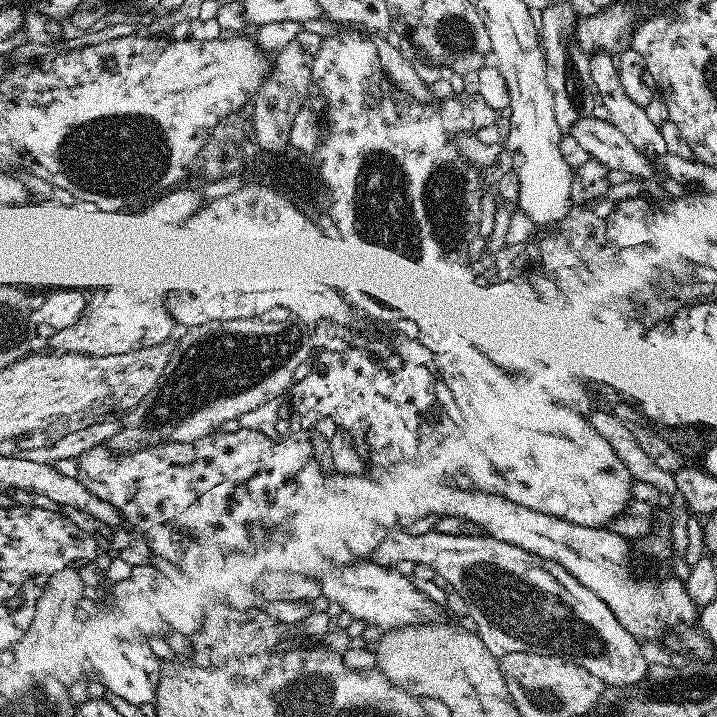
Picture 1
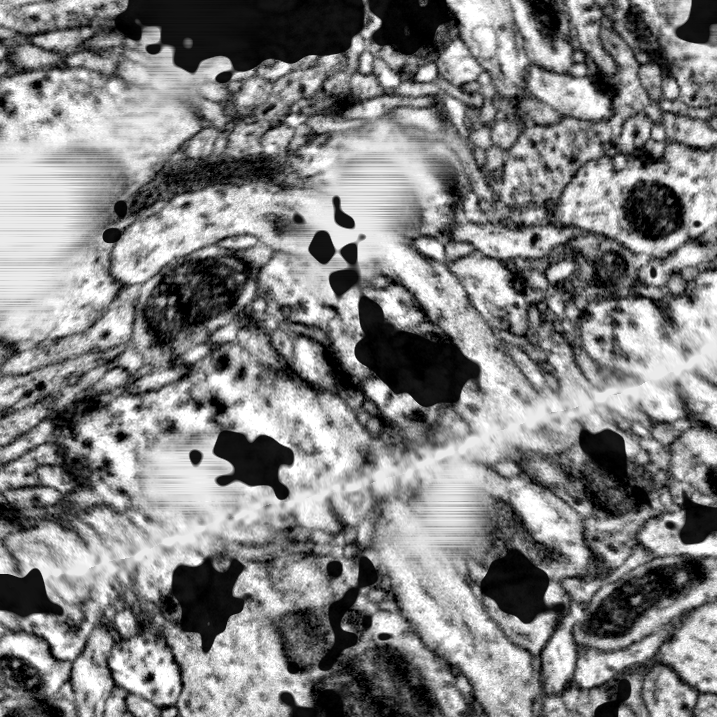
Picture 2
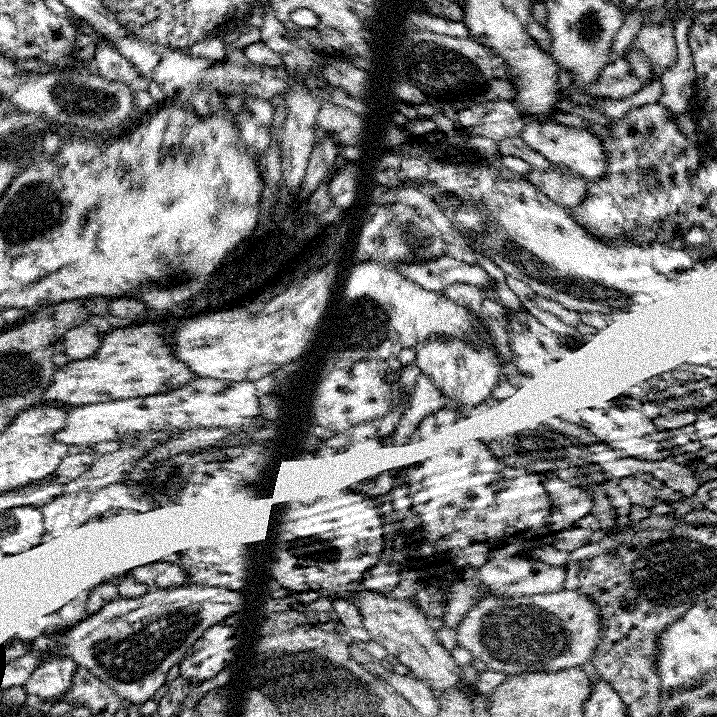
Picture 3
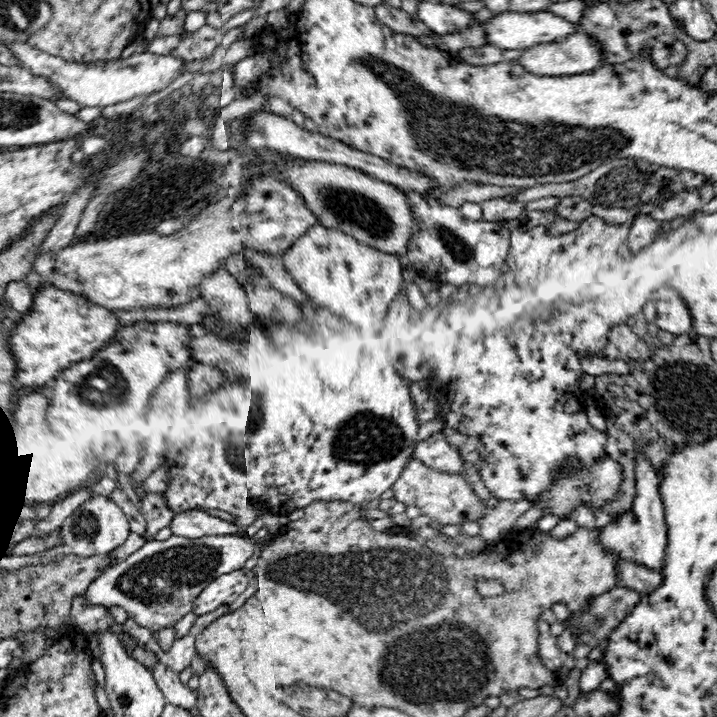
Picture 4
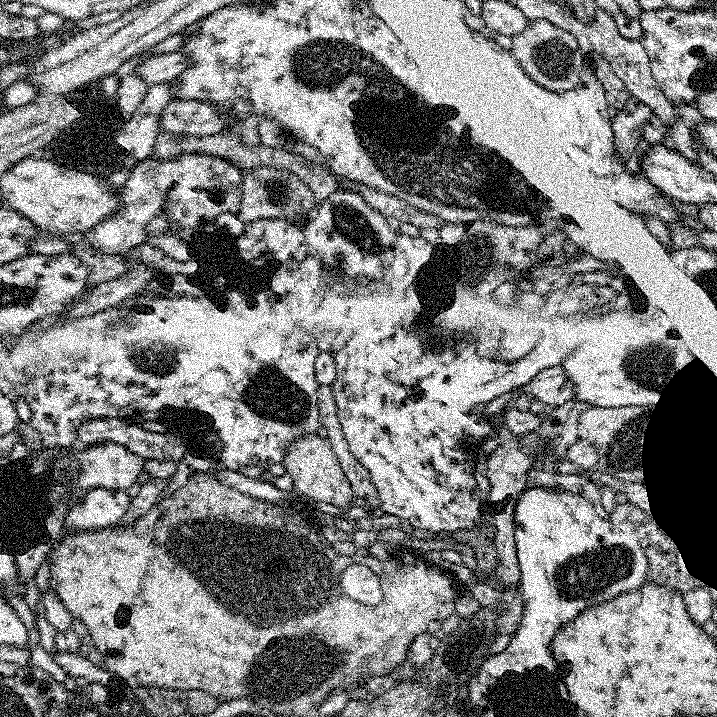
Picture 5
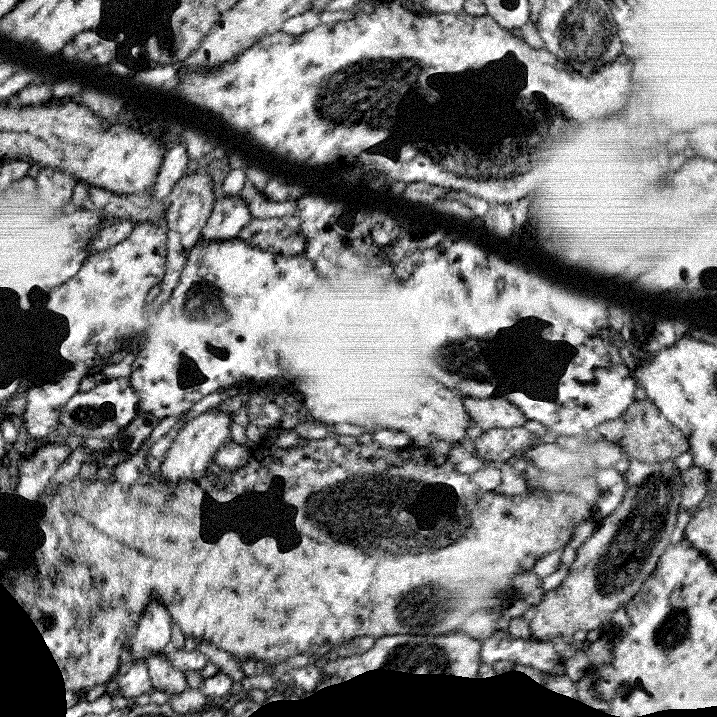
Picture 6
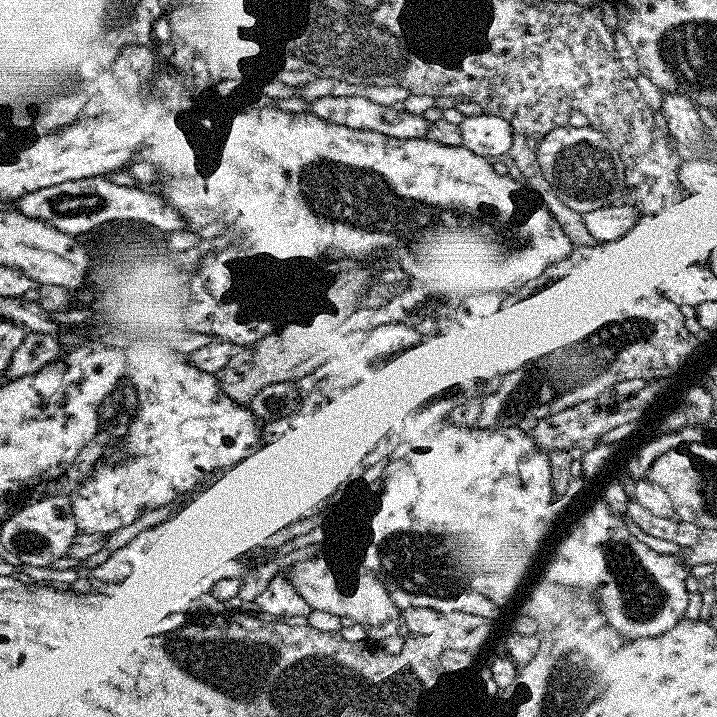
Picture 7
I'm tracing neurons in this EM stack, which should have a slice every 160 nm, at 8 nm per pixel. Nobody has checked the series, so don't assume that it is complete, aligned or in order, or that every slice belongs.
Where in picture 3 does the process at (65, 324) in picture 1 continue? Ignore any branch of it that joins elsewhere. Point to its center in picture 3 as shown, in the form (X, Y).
(82, 341)

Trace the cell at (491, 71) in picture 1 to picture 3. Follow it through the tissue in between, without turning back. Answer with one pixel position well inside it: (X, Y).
(495, 121)

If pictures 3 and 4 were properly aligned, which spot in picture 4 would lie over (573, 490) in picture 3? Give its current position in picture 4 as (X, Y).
(557, 333)

